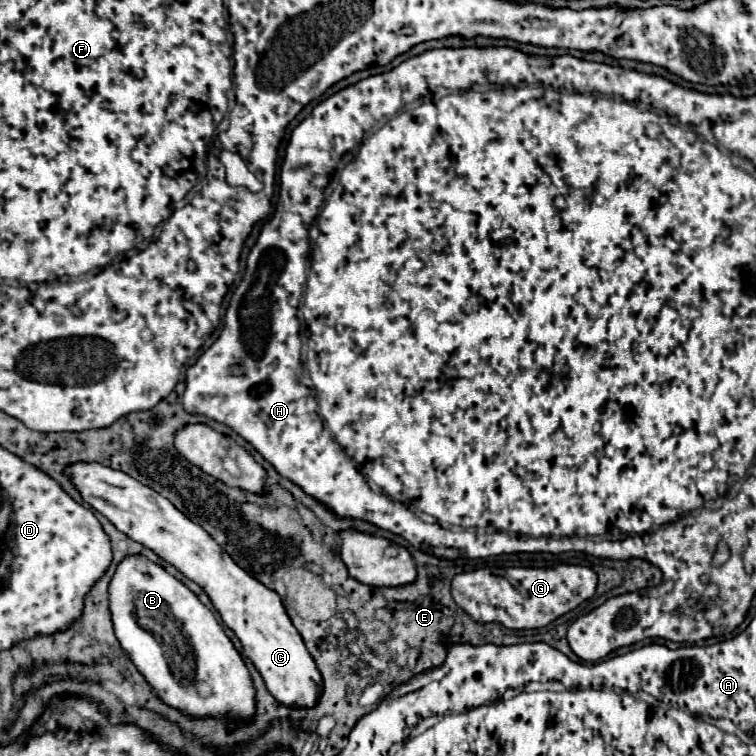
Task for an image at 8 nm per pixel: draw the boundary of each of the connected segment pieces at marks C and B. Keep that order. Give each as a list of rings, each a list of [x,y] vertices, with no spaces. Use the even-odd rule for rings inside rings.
[[[71,463],[65,467],[65,475],[89,507],[105,515],[121,533],[143,543],[163,561],[175,565],[187,579],[205,589],[223,623],[237,635],[245,655],[261,673],[269,693],[277,701],[293,707],[315,705],[321,693],[321,673],[305,649],[299,631],[293,627],[281,597],[273,589],[265,587],[237,567],[225,549],[219,547],[203,527],[177,511],[169,499],[161,497],[157,491],[145,487],[127,473],[115,471],[101,463]]]
[[[127,555],[109,581],[109,611],[115,635],[139,673],[155,689],[159,699],[193,717],[251,717],[255,711],[255,689],[249,671],[225,635],[213,613],[179,579],[145,555]]]

